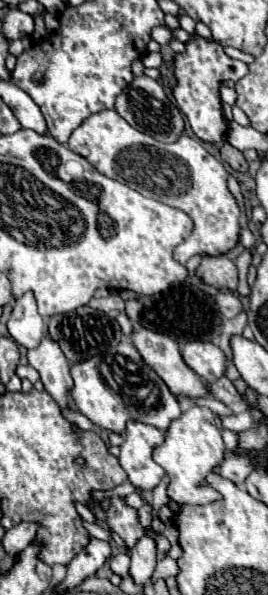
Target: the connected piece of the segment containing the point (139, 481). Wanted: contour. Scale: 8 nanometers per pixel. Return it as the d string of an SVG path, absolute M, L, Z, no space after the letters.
M128 423L124 443L120 445L120 467L126 471L130 483L142 491L152 491L166 475L166 471L154 463L152 451L164 441L164 433L144 423Z

